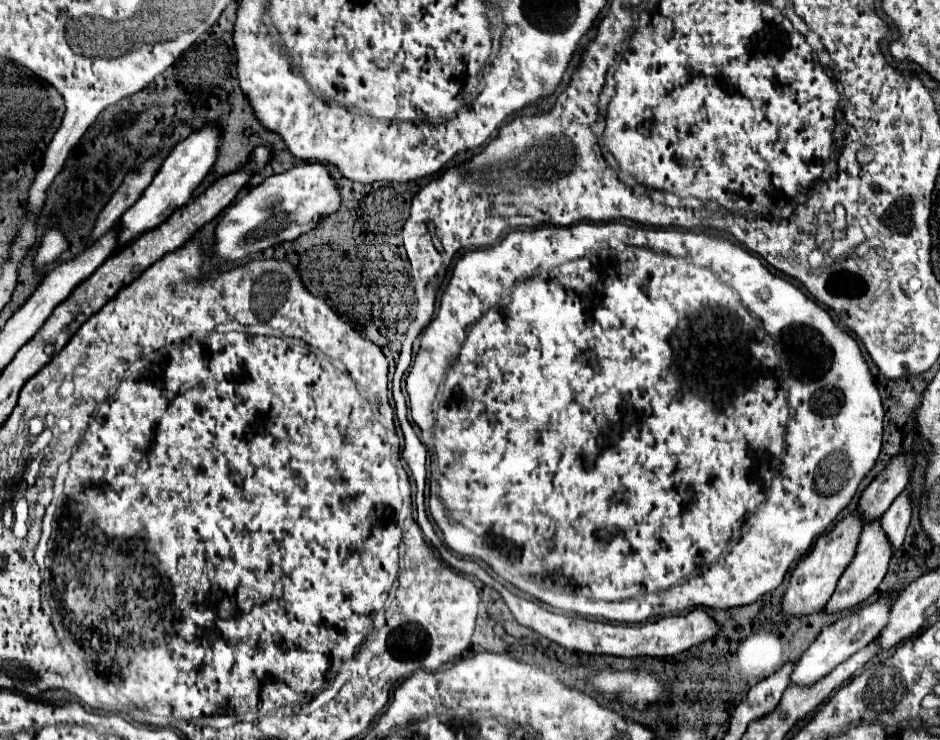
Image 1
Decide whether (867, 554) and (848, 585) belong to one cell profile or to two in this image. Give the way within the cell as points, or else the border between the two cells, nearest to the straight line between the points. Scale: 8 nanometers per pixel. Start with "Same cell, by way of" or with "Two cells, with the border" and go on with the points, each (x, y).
Same cell, by way of (847, 584)

